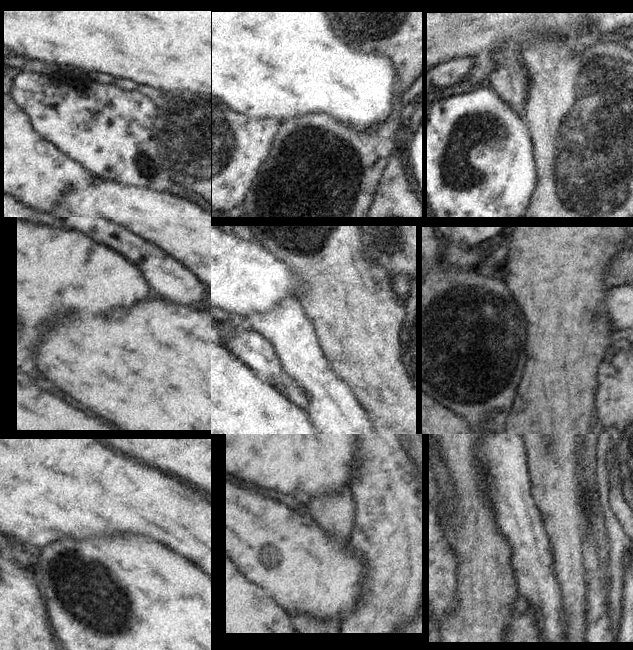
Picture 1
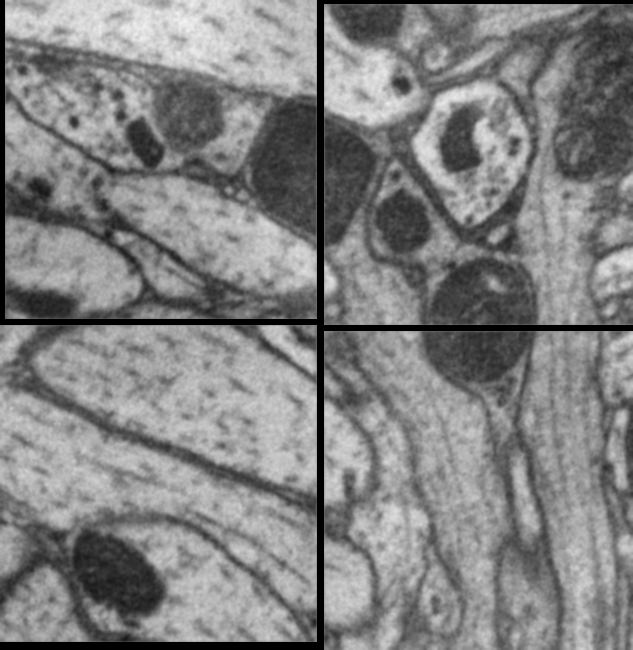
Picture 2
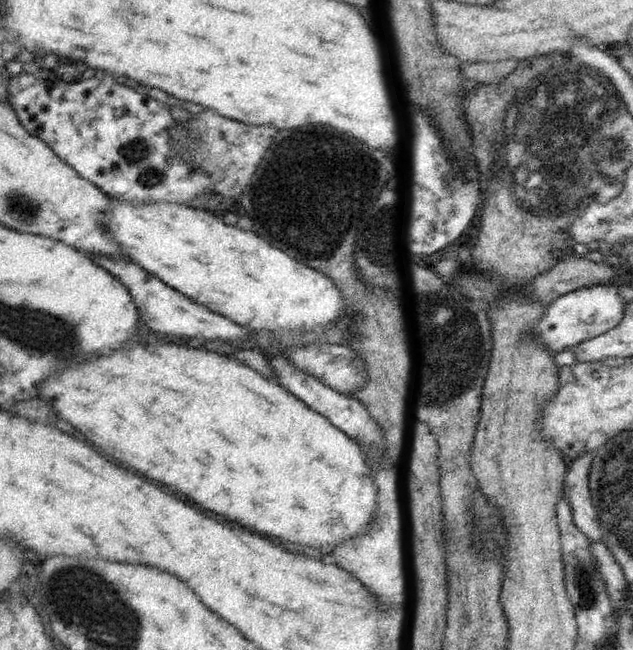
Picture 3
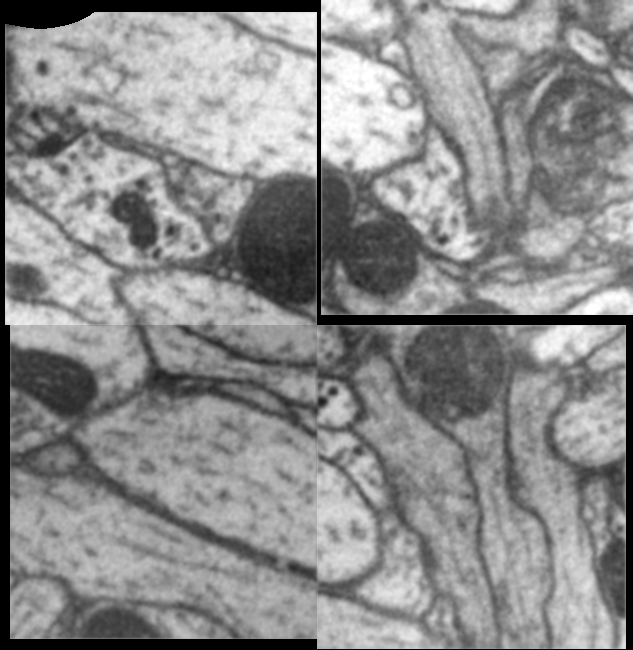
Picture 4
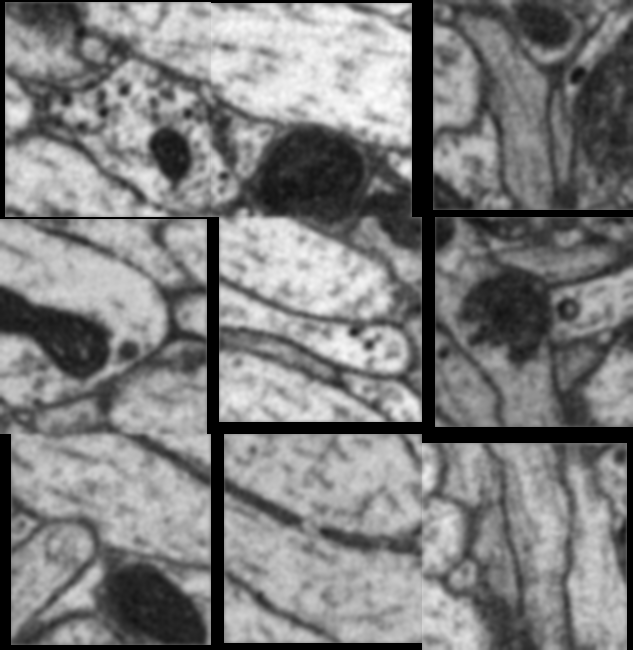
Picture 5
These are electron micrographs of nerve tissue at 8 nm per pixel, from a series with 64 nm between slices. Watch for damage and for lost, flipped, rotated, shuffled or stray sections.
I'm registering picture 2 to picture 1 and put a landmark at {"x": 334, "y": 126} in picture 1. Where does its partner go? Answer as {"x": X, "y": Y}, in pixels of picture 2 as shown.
{"x": 335, "y": 118}

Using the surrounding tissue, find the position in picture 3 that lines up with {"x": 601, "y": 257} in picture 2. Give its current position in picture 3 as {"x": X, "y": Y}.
{"x": 563, "y": 300}

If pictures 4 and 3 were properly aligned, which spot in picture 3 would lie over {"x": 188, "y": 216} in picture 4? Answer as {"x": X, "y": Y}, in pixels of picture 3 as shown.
{"x": 201, "y": 161}

